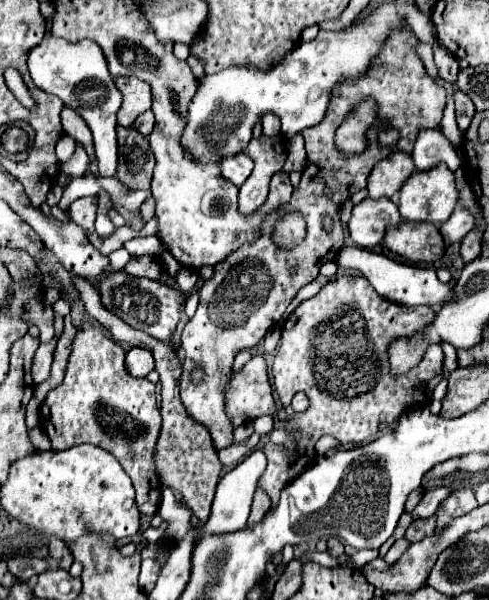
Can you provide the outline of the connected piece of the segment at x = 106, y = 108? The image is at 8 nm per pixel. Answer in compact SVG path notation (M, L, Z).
M46 31L44 39L28 53L28 69L36 87L60 97L66 107L74 109L86 121L86 125L94 135L98 173L102 177L114 177L118 167L116 113L122 105L122 97L120 91L114 87L114 79L108 73L100 45L90 39L70 43Z

